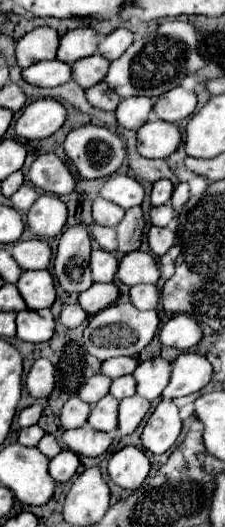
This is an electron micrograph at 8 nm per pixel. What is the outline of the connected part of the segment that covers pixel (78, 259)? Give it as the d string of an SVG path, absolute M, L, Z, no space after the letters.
M79 223L69 227L61 235L55 255L55 275L65 291L81 293L89 285L93 285L93 277L89 271L89 255L91 235L87 225Z

